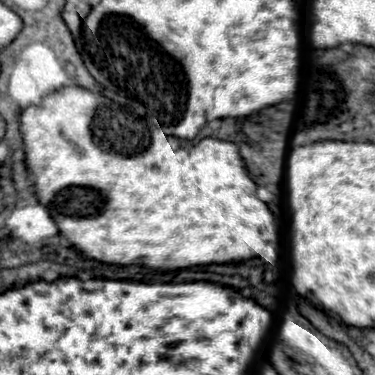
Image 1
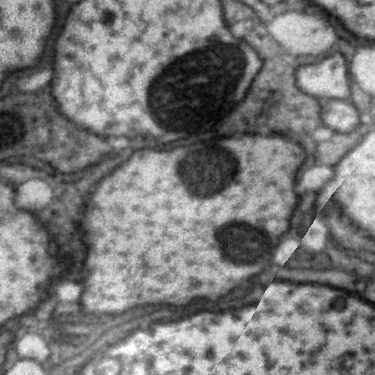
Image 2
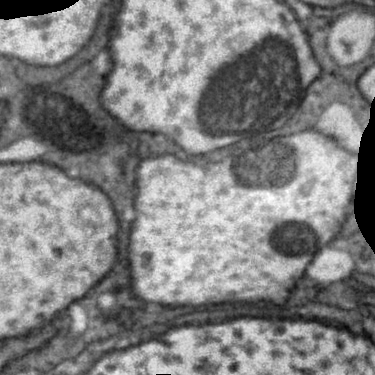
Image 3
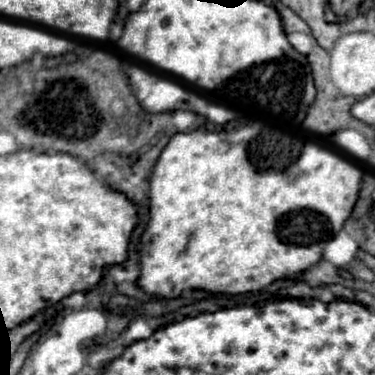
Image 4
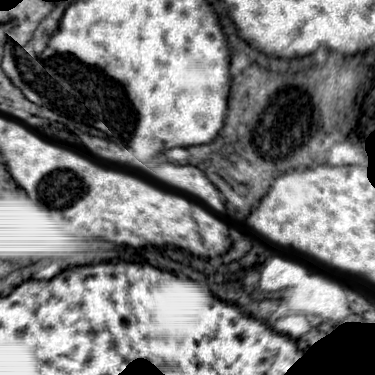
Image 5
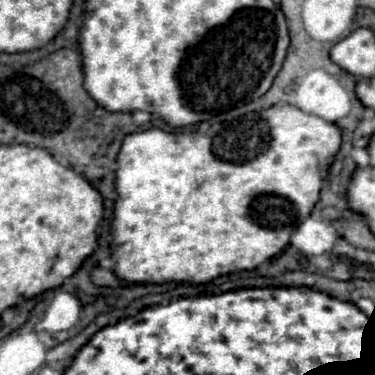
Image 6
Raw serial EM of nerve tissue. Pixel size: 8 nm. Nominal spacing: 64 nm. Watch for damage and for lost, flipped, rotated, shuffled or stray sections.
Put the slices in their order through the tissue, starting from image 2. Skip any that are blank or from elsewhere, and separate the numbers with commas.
2, 4, 5, 6, 1, 3

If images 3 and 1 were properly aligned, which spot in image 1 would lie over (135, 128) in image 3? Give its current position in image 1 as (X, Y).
(235, 115)

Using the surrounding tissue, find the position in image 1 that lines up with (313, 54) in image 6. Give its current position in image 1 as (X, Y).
(45, 26)

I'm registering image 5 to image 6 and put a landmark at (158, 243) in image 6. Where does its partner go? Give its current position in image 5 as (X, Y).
(168, 209)

